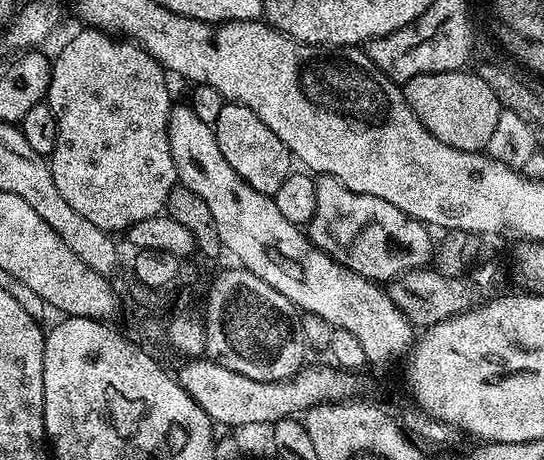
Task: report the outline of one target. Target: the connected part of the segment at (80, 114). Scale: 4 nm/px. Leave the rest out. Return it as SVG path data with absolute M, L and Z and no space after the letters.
M88 26L83 30L85 32L78 33L52 60L52 77L46 97L46 103L50 106L50 110L58 122L58 142L50 157L52 177L54 186L58 186L58 194L62 194L62 198L66 198L66 206L70 206L70 210L76 210L78 214L82 214L83 218L94 222L104 232L123 233L130 226L134 226L134 222L142 222L142 218L161 215L165 211L167 196L178 184L174 158L170 154L170 142L168 141L168 119L174 97L172 97L171 90L168 89L169 77L164 68L145 48L127 38L117 38L98 28Z

